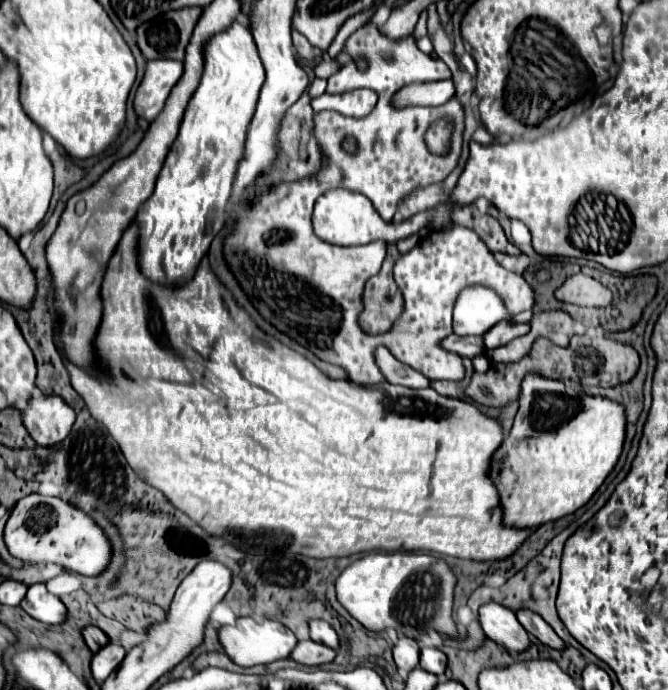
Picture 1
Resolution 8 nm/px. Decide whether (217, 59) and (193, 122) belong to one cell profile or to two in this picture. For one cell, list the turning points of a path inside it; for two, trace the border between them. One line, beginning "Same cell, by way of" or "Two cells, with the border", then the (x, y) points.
Same cell, by way of (233, 73), (207, 121)

